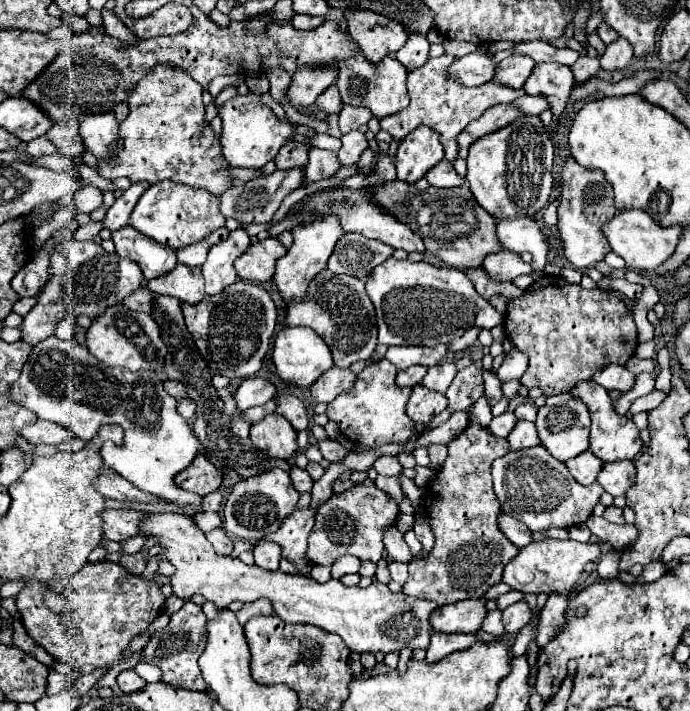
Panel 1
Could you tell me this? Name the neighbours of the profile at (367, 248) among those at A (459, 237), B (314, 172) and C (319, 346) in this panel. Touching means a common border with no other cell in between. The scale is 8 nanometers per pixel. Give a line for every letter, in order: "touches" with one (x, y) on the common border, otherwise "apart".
A: apart
B: apart
C: apart

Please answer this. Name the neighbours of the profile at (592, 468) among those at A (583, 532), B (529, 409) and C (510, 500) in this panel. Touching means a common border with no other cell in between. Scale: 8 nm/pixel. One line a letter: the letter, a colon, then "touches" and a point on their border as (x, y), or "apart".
A: apart
B: apart
C: touches (575, 479)

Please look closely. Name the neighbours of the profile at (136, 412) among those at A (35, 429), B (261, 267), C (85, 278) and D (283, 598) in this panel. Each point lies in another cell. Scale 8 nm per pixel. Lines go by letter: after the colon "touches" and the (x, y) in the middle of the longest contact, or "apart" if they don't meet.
A: touches (57, 423)
B: apart
C: touches (43, 339)
D: touches (185, 514)

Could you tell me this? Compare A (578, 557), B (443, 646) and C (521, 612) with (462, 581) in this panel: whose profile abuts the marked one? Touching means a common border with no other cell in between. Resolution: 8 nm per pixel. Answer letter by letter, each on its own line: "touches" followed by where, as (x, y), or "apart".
A: touches (508, 563)
B: apart
C: apart

